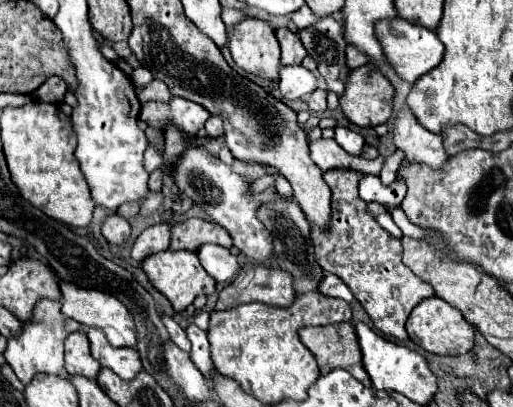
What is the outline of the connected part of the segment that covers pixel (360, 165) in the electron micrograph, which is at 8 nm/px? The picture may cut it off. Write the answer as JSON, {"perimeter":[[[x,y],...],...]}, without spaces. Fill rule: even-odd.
{"perimeter":[[[325,138],[309,140],[309,150],[311,150],[309,152],[311,160],[323,172],[327,172],[331,168],[355,168],[355,170],[361,170],[363,174],[379,176],[379,172],[383,168],[383,162],[385,162],[383,156],[377,156],[375,160],[365,160],[365,158],[359,158],[359,156],[351,156],[335,140],[325,140]]]}

